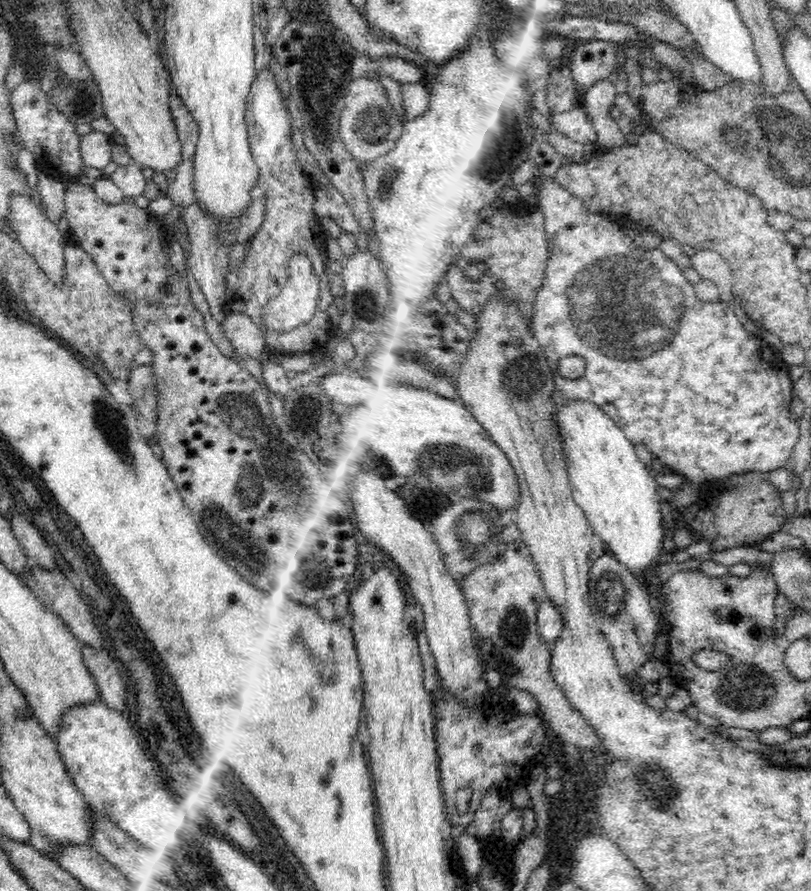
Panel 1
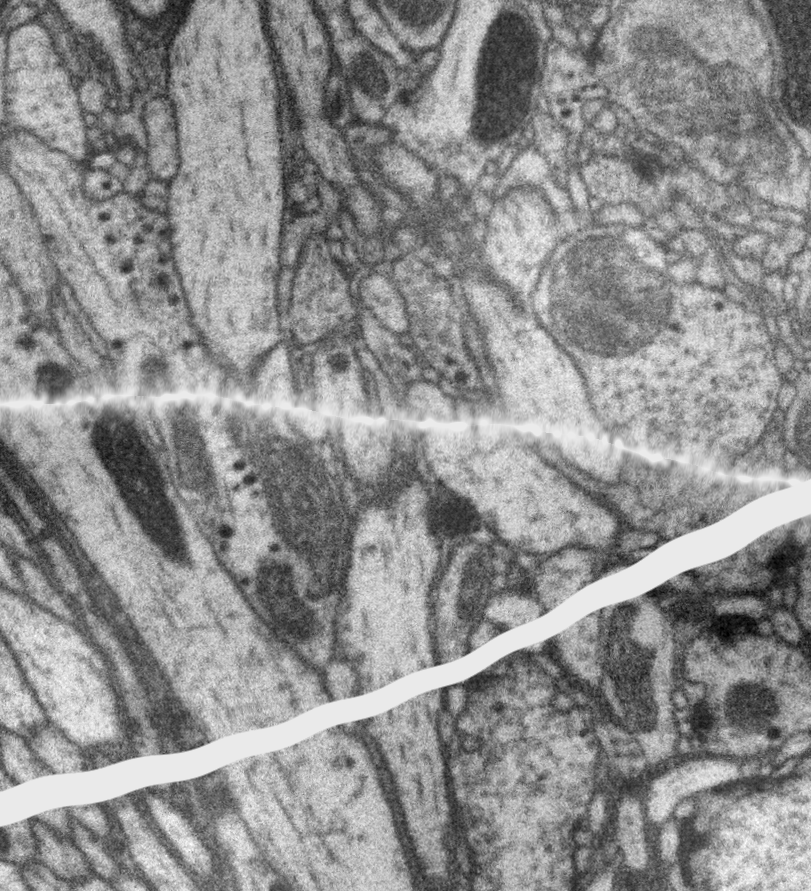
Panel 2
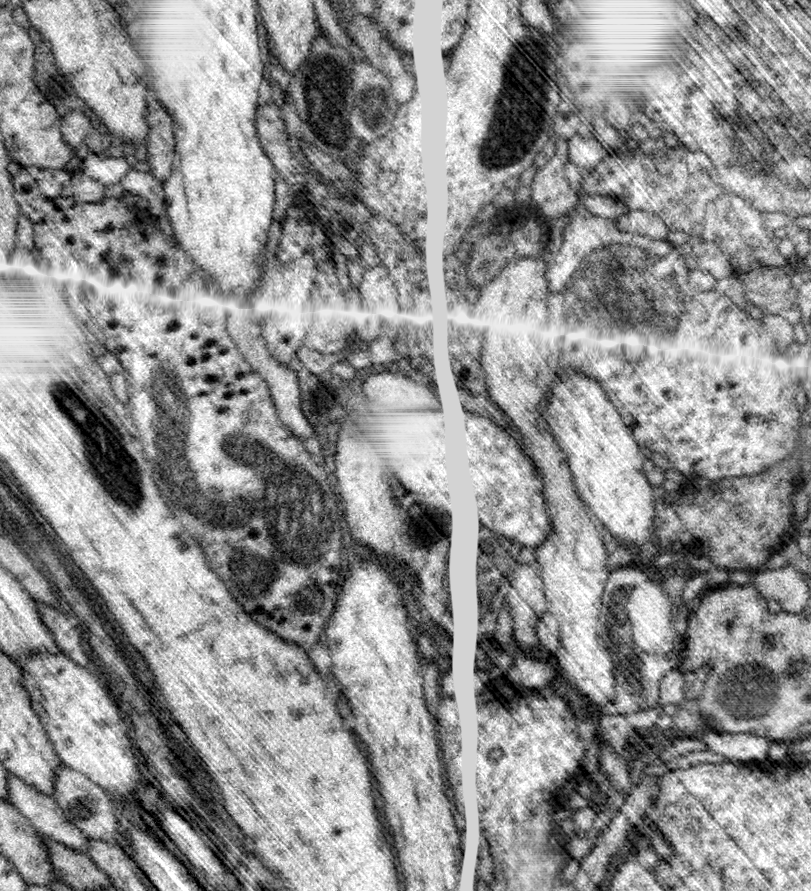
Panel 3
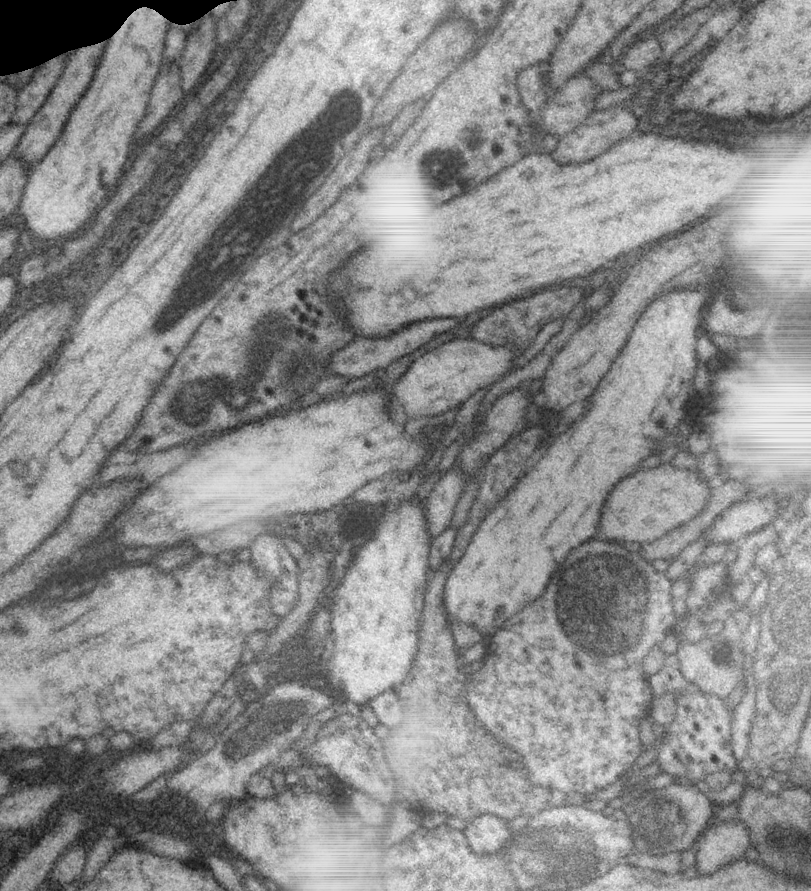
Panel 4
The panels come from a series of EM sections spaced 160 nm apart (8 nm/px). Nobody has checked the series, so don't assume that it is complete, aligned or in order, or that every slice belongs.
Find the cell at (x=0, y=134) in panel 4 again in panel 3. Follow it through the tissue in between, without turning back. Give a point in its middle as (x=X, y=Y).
(x=44, y=812)

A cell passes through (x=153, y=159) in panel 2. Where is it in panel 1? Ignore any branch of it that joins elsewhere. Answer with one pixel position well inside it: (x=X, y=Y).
(x=188, y=132)

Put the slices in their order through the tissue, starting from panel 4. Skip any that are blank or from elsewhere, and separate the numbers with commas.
4, 2, 3, 1

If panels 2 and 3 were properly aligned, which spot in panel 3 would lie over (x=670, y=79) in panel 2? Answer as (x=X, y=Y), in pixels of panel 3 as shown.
(x=700, y=97)

